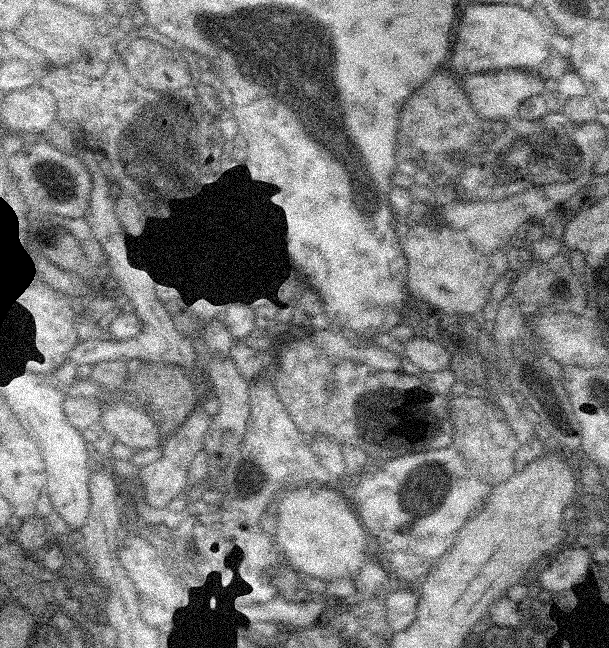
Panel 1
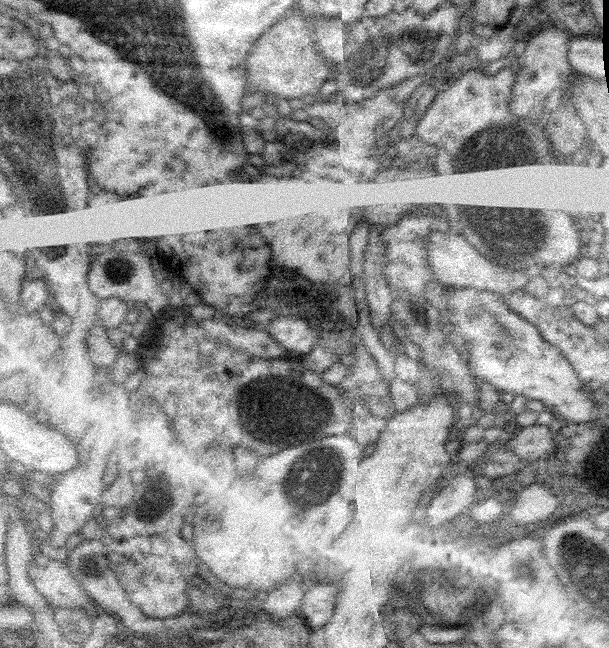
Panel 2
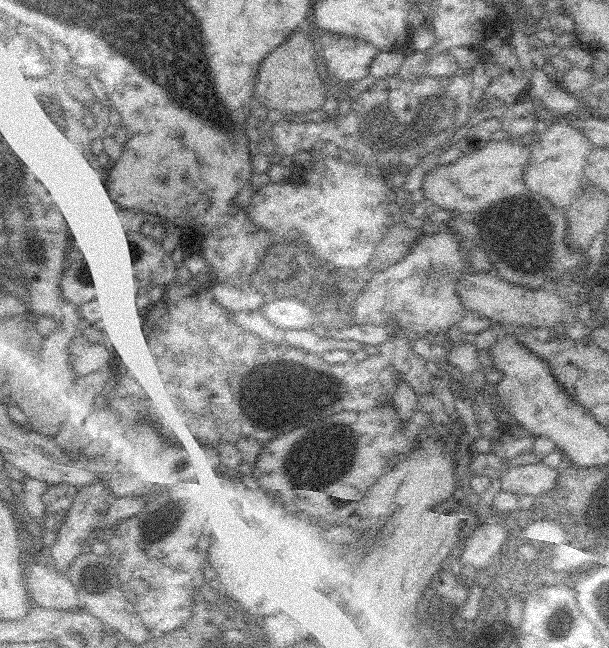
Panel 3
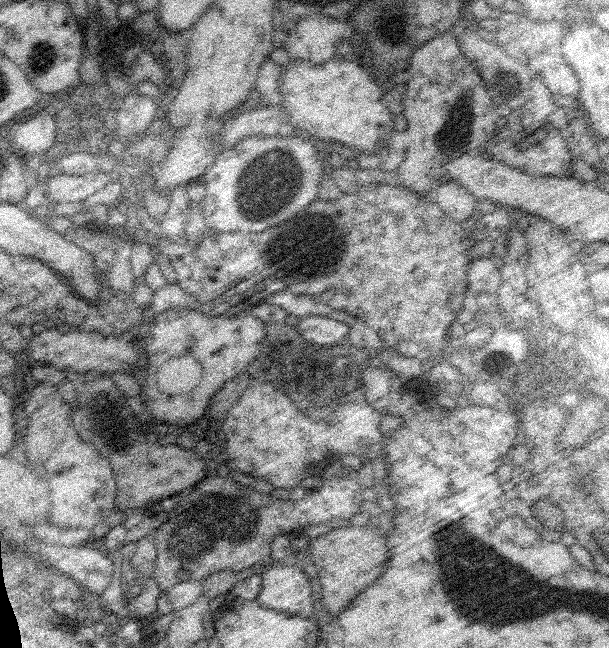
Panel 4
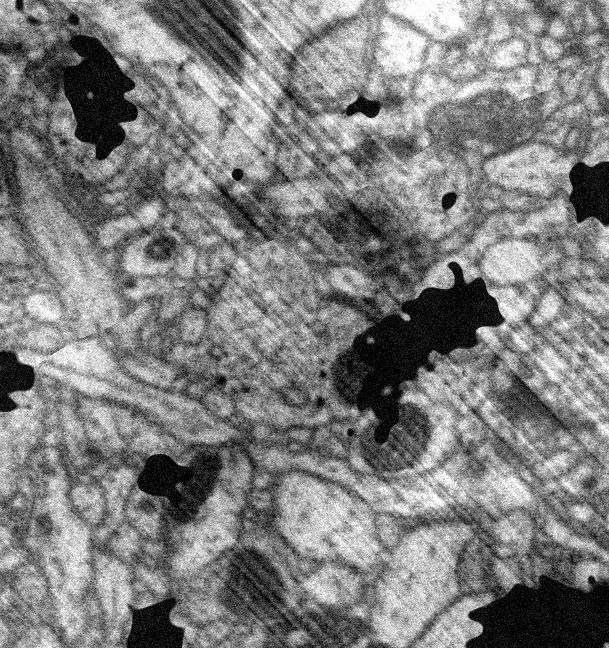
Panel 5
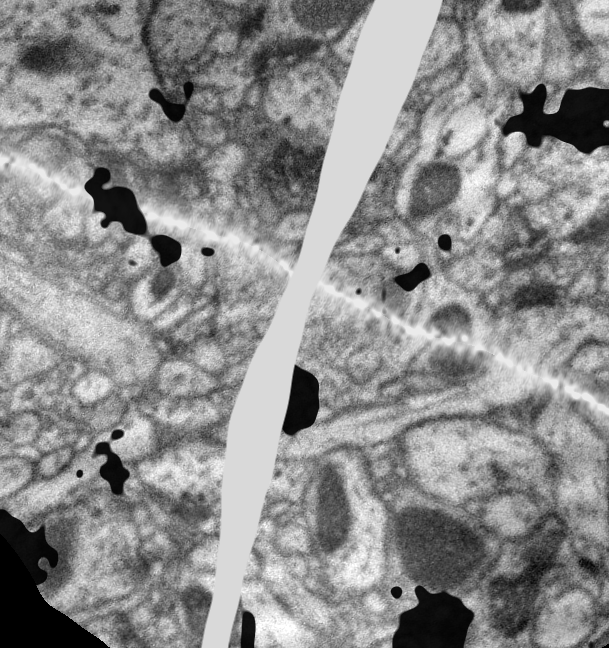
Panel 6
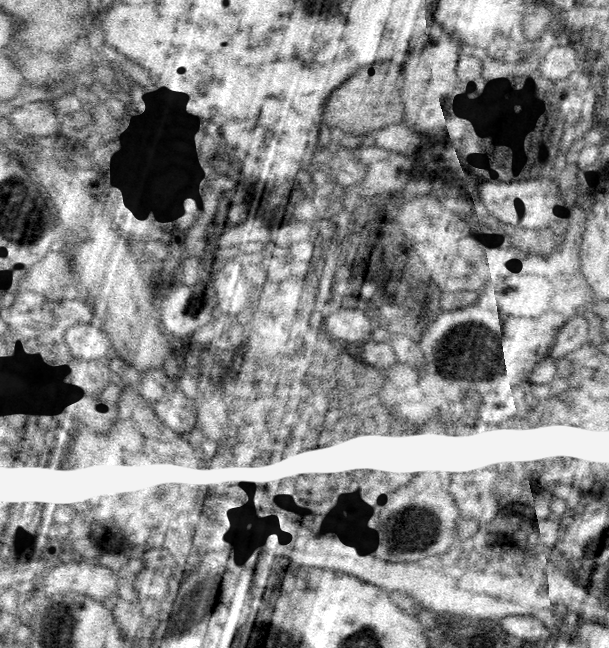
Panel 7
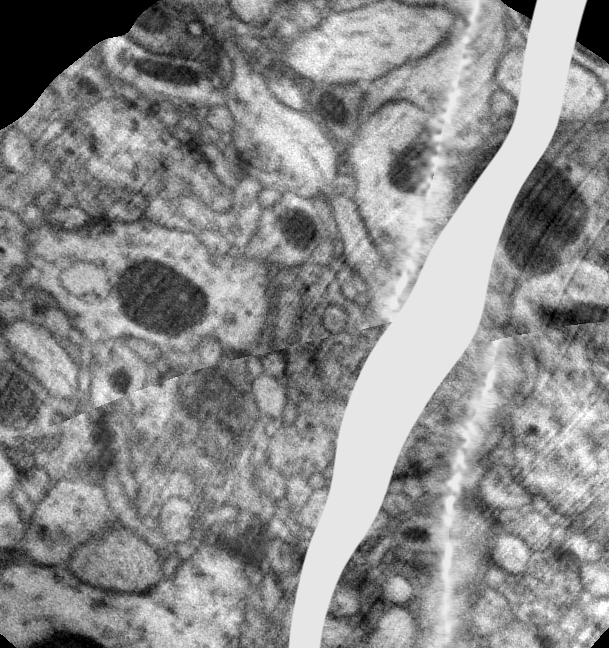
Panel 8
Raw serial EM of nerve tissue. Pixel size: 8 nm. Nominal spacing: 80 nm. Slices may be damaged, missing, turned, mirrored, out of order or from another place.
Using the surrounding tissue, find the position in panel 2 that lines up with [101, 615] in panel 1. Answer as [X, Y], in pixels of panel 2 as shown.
[24, 639]

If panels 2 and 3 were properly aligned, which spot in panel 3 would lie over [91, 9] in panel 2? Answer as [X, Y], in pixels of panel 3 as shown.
[111, 26]

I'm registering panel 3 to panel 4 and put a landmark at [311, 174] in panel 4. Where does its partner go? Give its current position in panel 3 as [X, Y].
[270, 469]

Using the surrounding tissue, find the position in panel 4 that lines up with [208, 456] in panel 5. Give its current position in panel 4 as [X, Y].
[452, 141]

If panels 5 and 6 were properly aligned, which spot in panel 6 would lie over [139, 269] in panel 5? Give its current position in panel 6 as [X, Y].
[155, 304]

